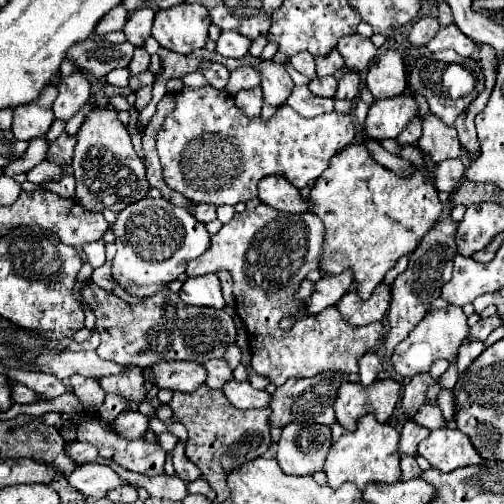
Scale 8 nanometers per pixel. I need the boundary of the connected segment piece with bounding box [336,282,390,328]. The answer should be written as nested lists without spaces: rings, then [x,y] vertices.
[[[382,282],[374,288],[368,300],[356,300],[356,292],[348,292],[336,304],[336,308],[350,326],[358,328],[358,326],[366,326],[370,322],[382,320],[388,310],[388,300],[390,300],[390,286]]]

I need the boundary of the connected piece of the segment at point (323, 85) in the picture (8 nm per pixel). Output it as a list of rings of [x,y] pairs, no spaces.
[[[328,76],[328,78],[314,78],[308,88],[316,94],[316,96],[326,96],[326,98],[334,98],[336,94],[336,78],[334,76]]]

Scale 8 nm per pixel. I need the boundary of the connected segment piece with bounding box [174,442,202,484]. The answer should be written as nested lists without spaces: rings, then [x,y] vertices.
[[[178,442],[174,448],[174,468],[176,468],[176,476],[186,484],[190,484],[202,476],[200,468],[184,456],[184,444],[182,442]]]

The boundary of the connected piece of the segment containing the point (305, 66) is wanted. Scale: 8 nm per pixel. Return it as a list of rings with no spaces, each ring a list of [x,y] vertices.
[[[298,52],[296,56],[290,58],[290,64],[292,64],[298,72],[302,72],[302,74],[306,74],[306,76],[310,76],[310,78],[316,76],[314,56],[308,56],[308,52]]]

